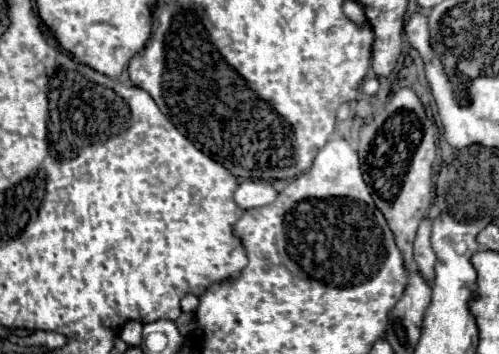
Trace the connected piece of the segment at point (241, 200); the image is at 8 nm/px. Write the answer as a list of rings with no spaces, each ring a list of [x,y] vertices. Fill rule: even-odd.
[[[244,180],[244,182],[240,182],[240,186],[234,192],[234,202],[242,210],[250,210],[250,208],[258,208],[258,206],[266,206],[266,204],[274,202],[276,196],[278,196],[278,192],[272,188],[270,182]]]

